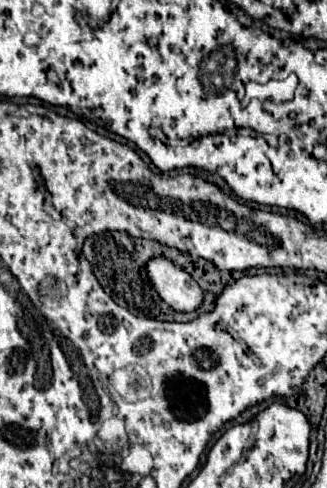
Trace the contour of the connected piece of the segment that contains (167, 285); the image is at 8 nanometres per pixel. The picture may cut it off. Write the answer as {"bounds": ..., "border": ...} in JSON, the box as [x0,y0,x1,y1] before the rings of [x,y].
{"bounds":[147,256,203,310],"border":[[[167,256],[151,258],[147,262],[147,276],[155,286],[157,294],[173,308],[173,310],[195,310],[201,300],[203,292],[199,284],[179,266],[175,266]]]}

